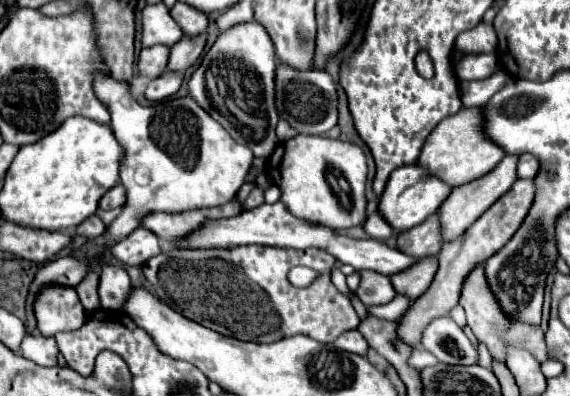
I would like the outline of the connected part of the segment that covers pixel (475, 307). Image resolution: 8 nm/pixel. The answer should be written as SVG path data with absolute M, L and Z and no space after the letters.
M484 263L476 265L476 267L468 273L468 277L464 279L462 291L460 291L460 305L462 305L464 311L466 311L468 327L470 327L472 333L478 337L478 341L482 341L482 343L488 347L492 359L506 363L508 347L516 347L516 349L528 351L538 363L548 361L550 349L548 349L548 345L546 345L542 327L540 327L540 325L522 323L522 321L512 319L510 315L506 315L506 311L502 311L502 305L498 303L496 295L492 293L492 289L490 289L490 285L488 285L488 279L486 279L486 273L484 273Z

